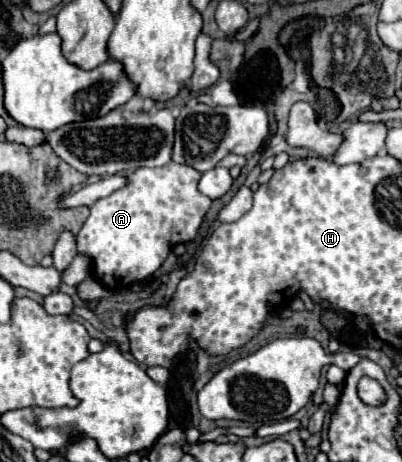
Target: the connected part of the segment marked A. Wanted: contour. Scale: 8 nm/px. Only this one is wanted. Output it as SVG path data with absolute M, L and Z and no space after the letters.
M167 163L157 169L141 167L129 175L129 185L113 191L109 197L99 199L91 205L89 219L85 221L83 229L77 235L77 251L91 257L95 277L103 281L105 287L117 289L117 287L149 277L161 267L161 263L165 261L173 245L195 239L197 229L211 205L211 199L197 191L199 179L201 179L201 173L189 165Z

